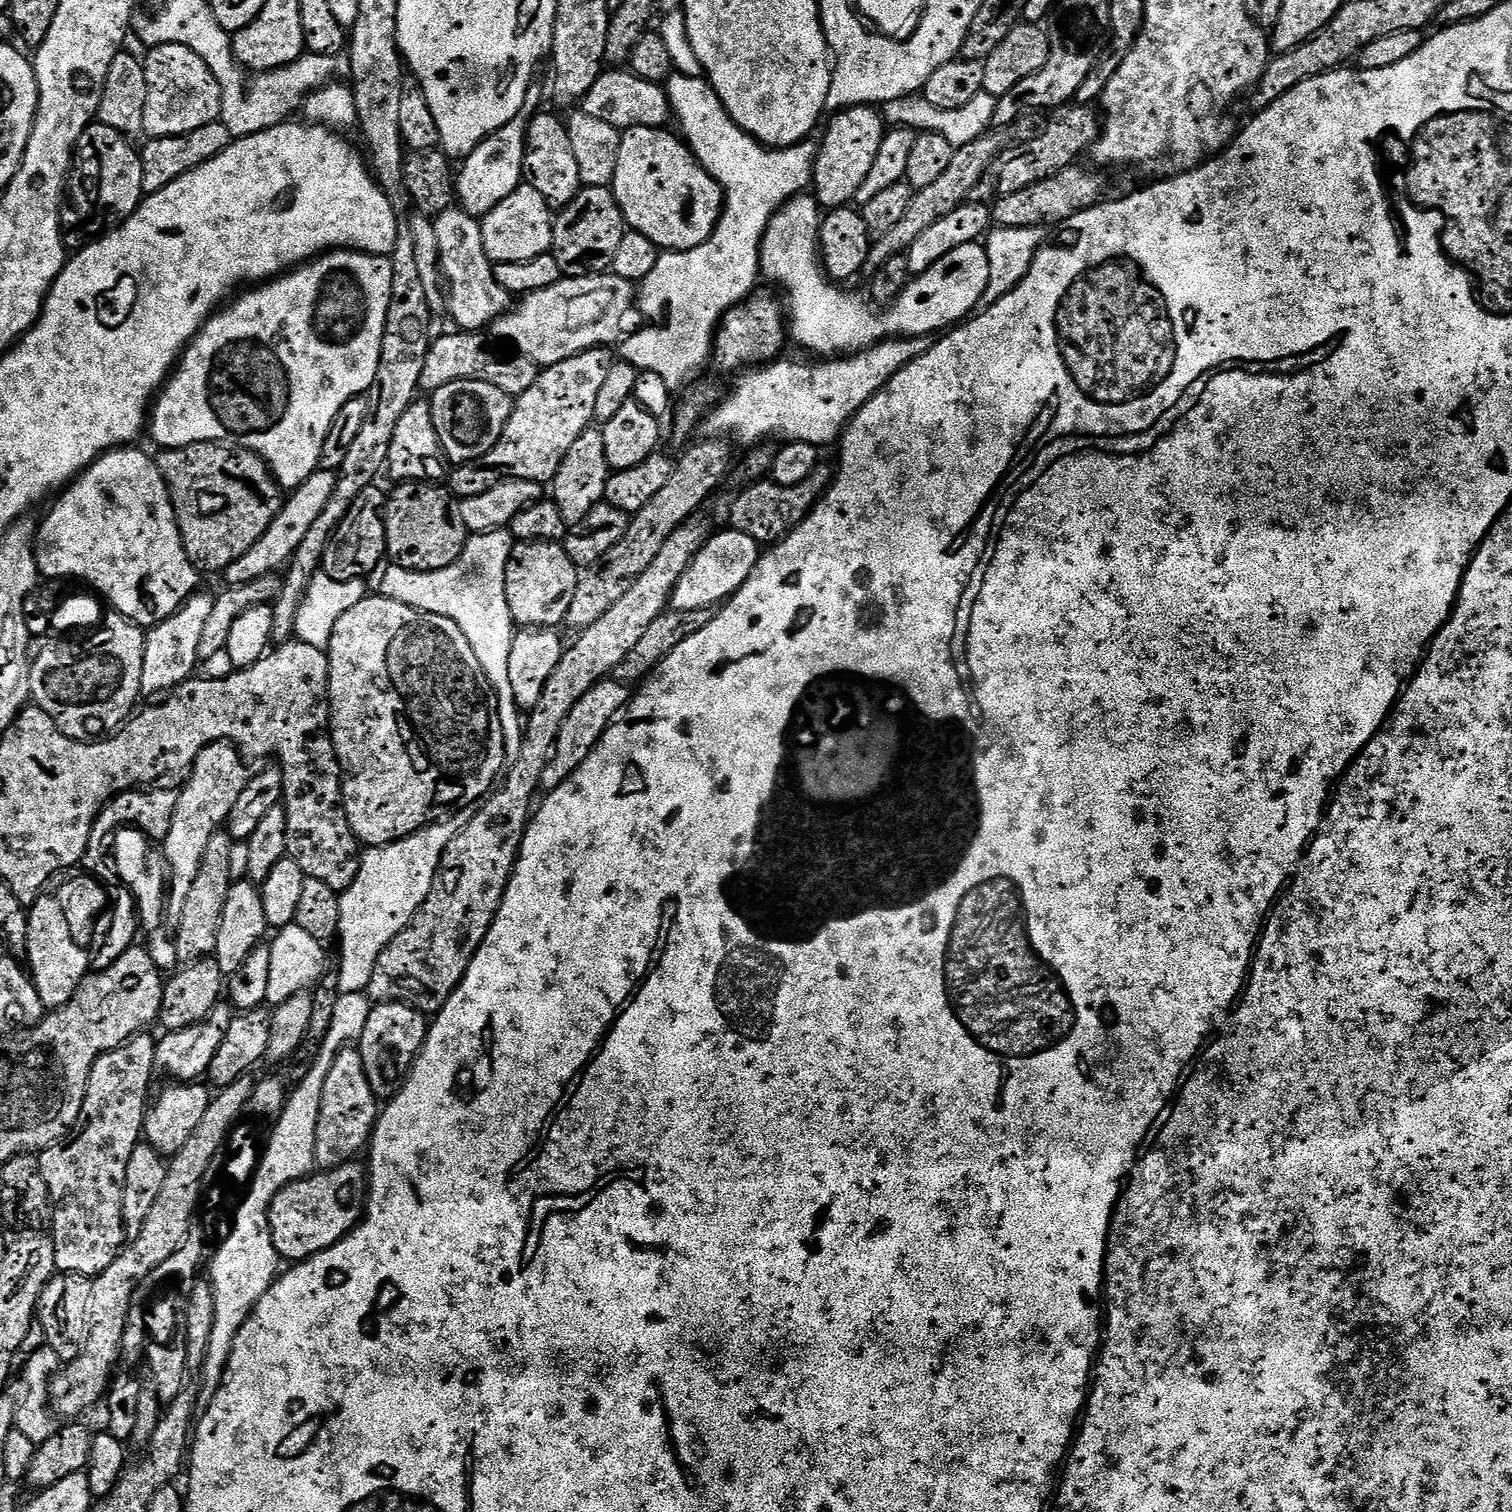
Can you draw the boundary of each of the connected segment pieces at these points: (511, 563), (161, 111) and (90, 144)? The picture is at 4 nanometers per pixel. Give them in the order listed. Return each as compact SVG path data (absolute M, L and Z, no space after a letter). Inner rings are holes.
M550 540L516 542L506 562L506 606L510 606L513 625L520 628L550 628L563 625L581 573L570 562L563 543Z
M158 44L147 49L148 56L143 57L146 70L146 114L144 115L143 135L148 138L157 136L181 136L190 134L190 130L198 130L198 126L215 124L220 119L222 94L214 74L210 74L210 66L181 44Z
M93 122L78 138L76 154L72 157L70 175L66 181L66 203L62 208L62 224L67 229L64 236L64 246L68 250L79 250L95 244L101 236L106 236L119 228L125 220L135 214L145 193L142 190L142 162L135 144L129 137L110 126Z

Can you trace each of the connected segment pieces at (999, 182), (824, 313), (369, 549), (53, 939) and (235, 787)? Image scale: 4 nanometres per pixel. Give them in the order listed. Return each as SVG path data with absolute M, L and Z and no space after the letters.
M1075 102L1065 104L1063 108L1055 109L1050 119L1052 121L1045 126L1041 136L1033 135L1027 142L1000 151L986 174L982 174L980 184L970 190L968 200L971 203L991 205L999 197L1018 194L1018 190L1026 190L1026 186L1034 186L1062 170L1073 167L1079 161L1076 159L1083 152L1085 155L1100 137L1102 120L1095 107Z
M795 195L781 205L761 240L759 269L784 291L782 300L790 321L791 339L793 336L806 351L824 356L820 358L865 352L889 338L928 338L931 332L943 333L971 317L977 311L976 303L985 299L990 258L983 243L973 242L950 250L930 270L913 276L898 299L887 305L881 316L874 316L873 305L867 299L843 292L843 287L833 283L824 271L820 258L821 219L822 209L811 195Z
M380 486L364 488L362 494L358 494L358 498L354 498L346 518L342 518L342 522L337 526L336 533L332 535L324 551L322 570L327 576L334 578L338 582L346 582L347 580L358 580L367 577L367 572L372 572L376 567L378 567L377 569L381 567L380 559L383 561L386 556L386 549L384 547L385 511L386 492L383 492Z
M55 895L38 897L28 908L30 934L26 938L26 968L32 977L32 984L38 990L45 1009L64 1008L74 998L78 986L90 972L90 956L85 945L74 942L70 934L70 922L66 922L64 908Z
M221 742L204 747L183 781L184 789L181 790L180 797L174 800L174 811L163 837L164 848L162 847L162 855L170 873L170 895L166 900L166 908L173 917L178 918L186 907L186 898L194 887L194 878L198 878L198 868L202 866L210 838L221 831L230 810L234 810L234 802L238 802L238 794L246 790L250 771L244 763L245 757L234 744Z

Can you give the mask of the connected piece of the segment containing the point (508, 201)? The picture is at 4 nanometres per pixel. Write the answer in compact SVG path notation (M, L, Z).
M526 182L519 184L510 194L510 198L502 198L490 214L482 218L482 242L489 260L493 265L506 262L526 262L545 255L552 247L553 209L548 207L546 198L534 190Z

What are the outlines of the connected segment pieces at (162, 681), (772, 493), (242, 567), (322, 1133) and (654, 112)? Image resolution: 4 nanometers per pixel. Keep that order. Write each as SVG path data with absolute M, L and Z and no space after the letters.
M197 590L170 618L156 625L145 635L144 657L142 658L142 682L140 691L145 697L167 694L173 688L183 684L197 671L200 655L198 642L202 642L202 629L206 627L206 618L214 611L216 596L213 593Z
M821 462L814 470L814 474L798 482L798 486L775 484L771 478L761 478L749 483L749 488L745 492L737 494L736 501L728 512L728 520L732 523L729 525L737 532L750 534L750 538L754 538L757 544L771 546L786 539L812 513L833 479L833 469L828 469L827 463Z
M317 469L310 478L296 488L285 501L278 515L275 516L274 522L266 530L266 534L262 536L251 547L251 549L238 558L225 569L225 583L232 587L234 585L246 585L250 581L257 580L259 577L269 576L275 573L278 567L281 568L291 559L293 553L296 552L298 546L301 545L302 538L306 536L310 526L314 524L315 519L322 514L322 510L326 508L330 494L336 485L336 472Z
M345 1046L338 1055L334 1066L330 1066L330 1074L326 1074L326 1082L322 1088L322 1102L318 1114L318 1126L316 1127L316 1141L314 1152L316 1154L316 1168L327 1170L337 1168L343 1164L355 1161L360 1151L369 1147L372 1132L376 1129L378 1119L378 1101L374 1090L370 1088L370 1082L366 1076L366 1070L362 1064L362 1058L355 1047Z
M631 70L601 72L598 82L594 82L594 86L590 86L590 90L584 96L582 110L590 114L590 118L610 122L610 126L621 130L638 126L664 128L667 120L671 121L674 116L667 91L659 83L643 80Z

